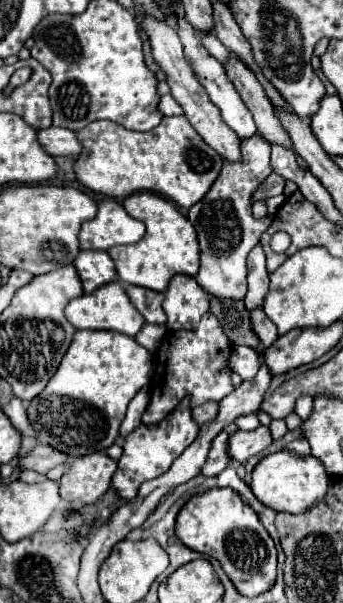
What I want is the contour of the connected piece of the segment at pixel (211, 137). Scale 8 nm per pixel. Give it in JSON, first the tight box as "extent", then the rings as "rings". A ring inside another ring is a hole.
{"extent":[143,17,241,161],"rings":[[[145,17],[143,27],[145,27],[145,31],[147,31],[149,39],[151,39],[155,61],[167,73],[167,83],[171,87],[171,95],[183,107],[185,117],[189,119],[189,123],[203,137],[203,141],[209,143],[223,159],[241,161],[241,151],[239,151],[239,143],[241,141],[239,141],[237,133],[223,123],[223,119],[219,115],[219,109],[209,101],[209,95],[205,93],[205,89],[201,89],[201,83],[197,81],[197,75],[193,73],[193,69],[189,69],[189,61],[185,59],[185,53],[181,49],[181,41],[177,41],[177,31],[173,29],[173,25],[169,25],[165,21],[157,21],[153,17]]]}

